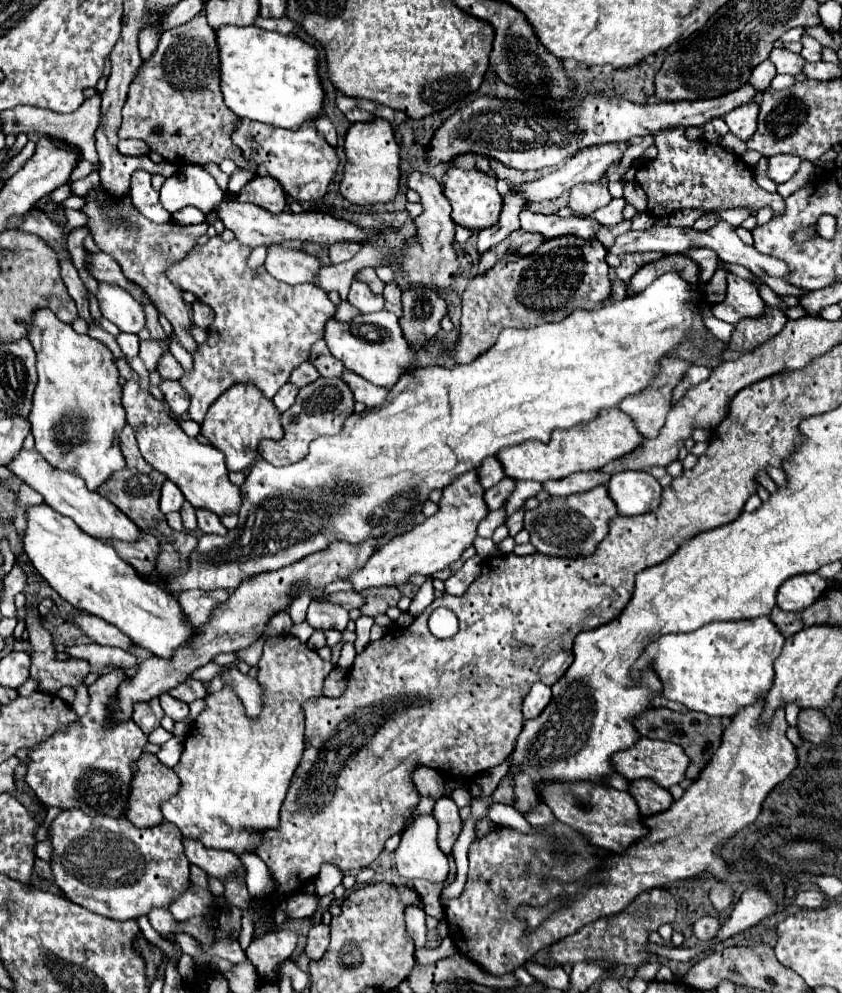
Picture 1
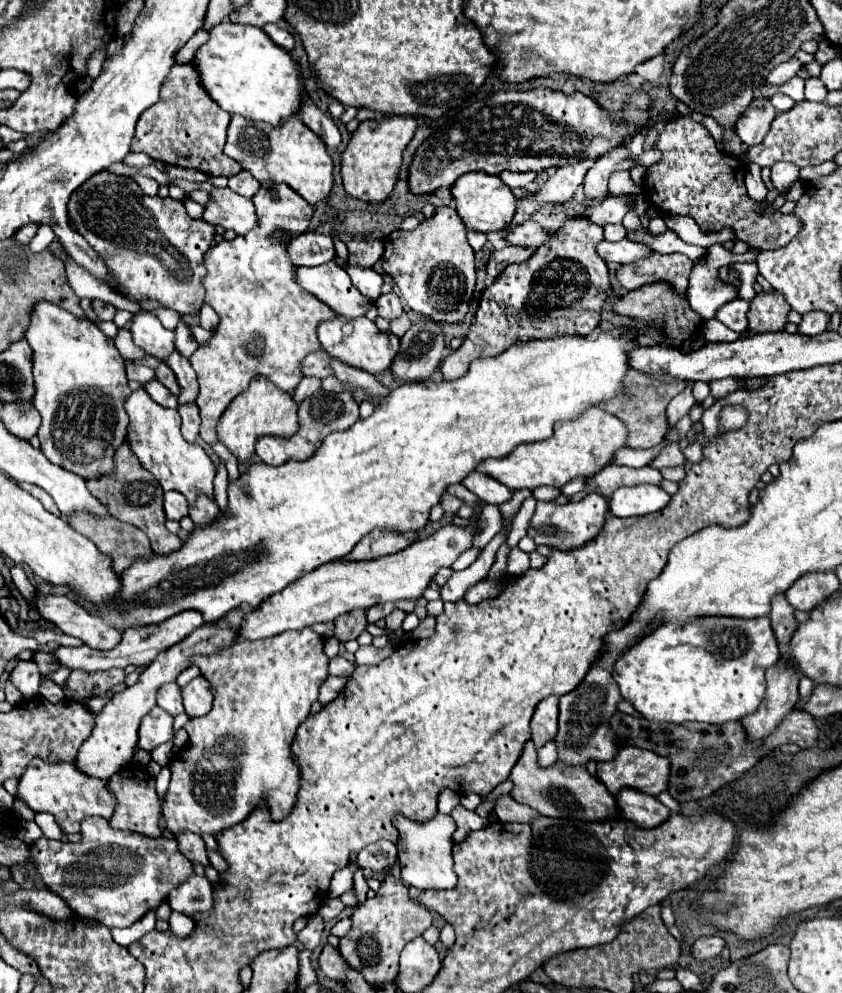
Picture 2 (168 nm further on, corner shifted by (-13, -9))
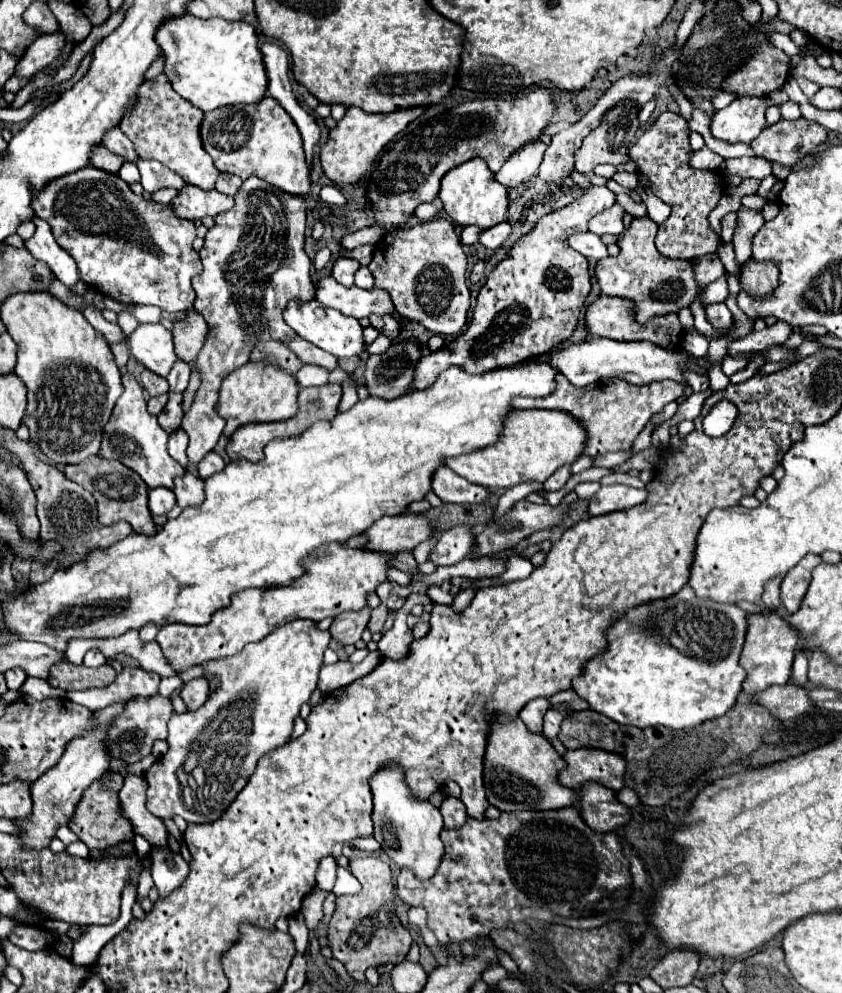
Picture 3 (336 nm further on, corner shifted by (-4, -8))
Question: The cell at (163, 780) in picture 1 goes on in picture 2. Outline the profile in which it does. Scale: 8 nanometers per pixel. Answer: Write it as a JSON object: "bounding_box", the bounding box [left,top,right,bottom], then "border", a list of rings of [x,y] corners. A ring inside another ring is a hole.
{"bounding_box":[106,765,160,837],"border":[[[128,765],[122,771],[118,771],[116,775],[112,775],[106,783],[108,791],[114,795],[114,799],[118,799],[116,807],[114,807],[114,815],[108,819],[110,827],[114,829],[122,829],[122,831],[134,831],[146,837],[160,837],[160,829],[158,829],[158,819],[160,819],[160,799],[154,791],[154,783],[156,777],[152,777],[146,769],[140,769],[136,765]]]}

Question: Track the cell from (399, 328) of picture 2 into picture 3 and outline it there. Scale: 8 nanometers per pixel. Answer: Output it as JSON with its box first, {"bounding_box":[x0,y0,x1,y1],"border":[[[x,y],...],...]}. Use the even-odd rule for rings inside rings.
{"bounding_box":[369,334,393,354],"border":[[[379,334],[379,338],[369,346],[369,354],[381,354],[381,352],[385,352],[391,346],[391,342],[393,342],[391,336]]]}

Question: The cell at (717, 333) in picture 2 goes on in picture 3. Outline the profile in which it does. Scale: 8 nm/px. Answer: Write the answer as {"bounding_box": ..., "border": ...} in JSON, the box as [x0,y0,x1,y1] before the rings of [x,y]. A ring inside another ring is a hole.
{"bounding_box":[681,328,709,356],"border":[[[691,328],[691,330],[685,330],[681,346],[683,346],[683,350],[689,350],[689,354],[705,356],[707,348],[709,348],[709,338],[705,338],[699,330]]]}

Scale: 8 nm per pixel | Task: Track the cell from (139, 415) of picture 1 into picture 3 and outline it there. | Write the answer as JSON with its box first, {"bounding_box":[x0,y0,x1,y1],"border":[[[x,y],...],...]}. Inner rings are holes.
{"bounding_box":[99,374,187,490],"border":[[[125,374],[123,376],[123,394],[119,396],[117,404],[115,404],[115,410],[111,414],[111,420],[109,420],[109,426],[105,430],[105,436],[103,436],[103,442],[101,442],[101,450],[99,450],[99,456],[103,458],[113,458],[113,460],[119,460],[123,462],[125,466],[129,466],[133,472],[137,472],[145,484],[149,488],[157,488],[157,486],[163,486],[163,488],[169,488],[173,490],[173,480],[175,476],[185,476],[187,470],[177,462],[173,460],[169,454],[167,454],[167,440],[169,440],[169,434],[159,426],[157,422],[157,416],[149,414],[147,410],[147,402],[143,398],[143,388],[141,384],[131,376],[131,374]]]}

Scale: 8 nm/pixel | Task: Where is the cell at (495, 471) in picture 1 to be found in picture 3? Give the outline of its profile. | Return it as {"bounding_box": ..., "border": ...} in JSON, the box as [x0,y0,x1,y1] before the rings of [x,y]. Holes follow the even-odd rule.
{"bounding_box":[433,466,489,504],"border":[[[441,466],[437,468],[437,474],[433,474],[433,492],[439,498],[443,498],[443,502],[455,502],[455,504],[463,504],[463,502],[481,504],[487,502],[489,498],[487,488],[479,484],[471,484],[469,480],[455,474],[449,466]]]}

